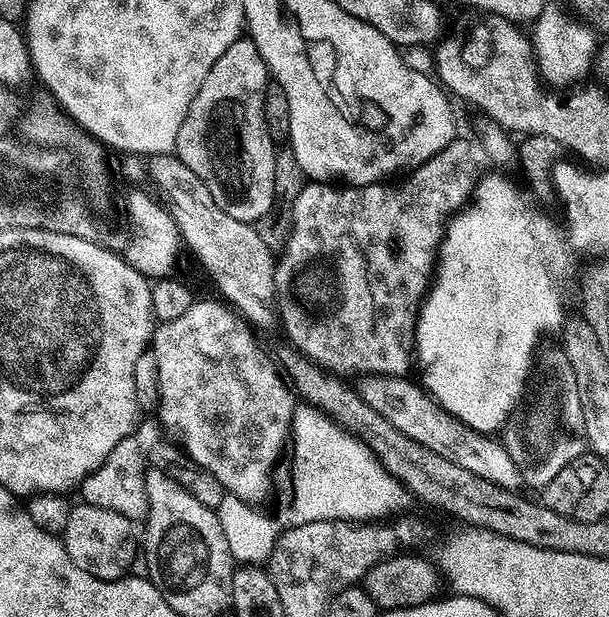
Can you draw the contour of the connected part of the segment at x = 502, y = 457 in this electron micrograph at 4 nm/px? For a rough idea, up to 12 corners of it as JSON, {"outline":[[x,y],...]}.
{"outline":[[370,377],[363,397],[403,436],[522,489],[504,441],[462,425],[416,381]]}

